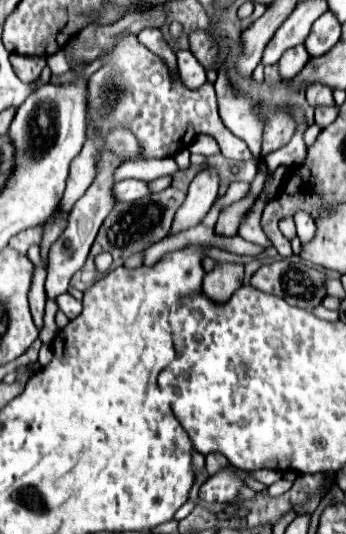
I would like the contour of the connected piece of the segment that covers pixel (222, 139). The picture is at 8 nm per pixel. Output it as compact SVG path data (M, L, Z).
M136 35L124 37L106 57L112 57L112 61L88 79L88 103L92 105L90 113L100 129L110 129L118 123L126 125L138 137L146 159L172 157L190 147L194 137L200 133L212 135L222 153L230 159L252 157L248 145L232 135L220 121L216 91L210 81L198 89L186 87L180 73L170 73L168 65L148 47L140 45Z

